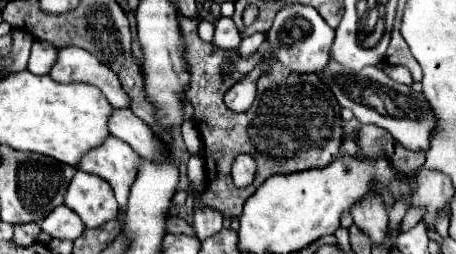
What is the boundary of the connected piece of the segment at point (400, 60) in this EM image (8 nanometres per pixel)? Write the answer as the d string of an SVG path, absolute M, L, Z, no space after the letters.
M395 16L395 24L393 24L393 32L391 32L391 44L387 48L387 62L389 64L399 64L399 66L405 66L411 70L413 74L413 80L419 82L421 80L421 68L419 64L415 64L415 58L411 56L401 32L399 32L399 26L397 26L397 16Z

